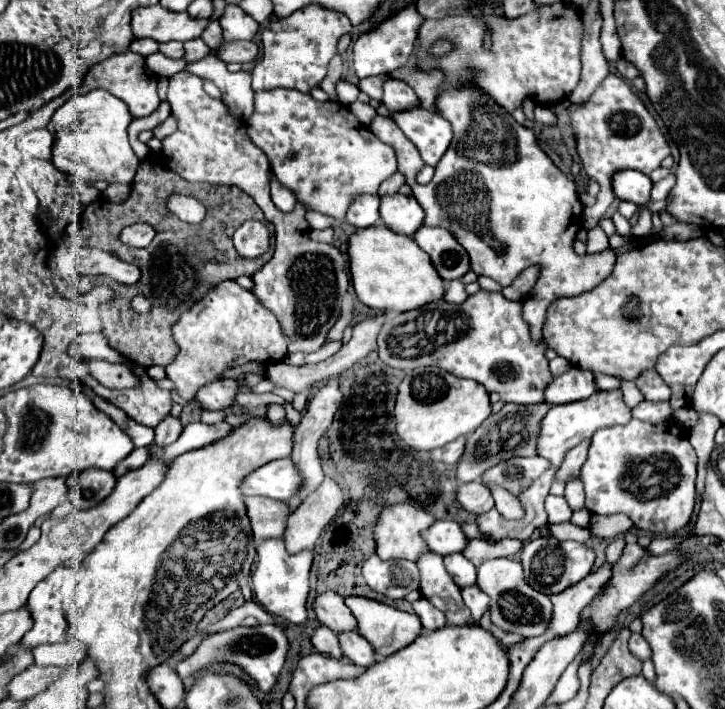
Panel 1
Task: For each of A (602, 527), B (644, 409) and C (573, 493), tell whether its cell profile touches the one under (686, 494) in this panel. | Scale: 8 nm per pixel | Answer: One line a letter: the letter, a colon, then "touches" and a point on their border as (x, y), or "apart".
A: touches (616, 513)
B: touches (651, 423)
C: touches (583, 492)

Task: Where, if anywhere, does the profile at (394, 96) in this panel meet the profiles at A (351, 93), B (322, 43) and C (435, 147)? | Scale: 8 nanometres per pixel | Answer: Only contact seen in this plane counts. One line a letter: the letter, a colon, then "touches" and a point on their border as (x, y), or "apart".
A: apart
B: apart
C: touches (406, 110)

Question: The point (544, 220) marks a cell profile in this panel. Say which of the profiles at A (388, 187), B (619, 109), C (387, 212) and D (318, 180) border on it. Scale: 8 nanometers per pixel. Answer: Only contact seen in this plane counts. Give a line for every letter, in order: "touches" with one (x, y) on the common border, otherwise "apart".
A: touches (403, 174)
B: touches (582, 218)
C: touches (420, 207)
D: touches (387, 144)

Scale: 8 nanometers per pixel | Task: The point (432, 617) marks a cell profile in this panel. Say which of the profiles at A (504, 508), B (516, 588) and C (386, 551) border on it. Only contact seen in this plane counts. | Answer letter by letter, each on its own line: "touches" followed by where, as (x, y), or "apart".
A: apart
B: apart
C: apart

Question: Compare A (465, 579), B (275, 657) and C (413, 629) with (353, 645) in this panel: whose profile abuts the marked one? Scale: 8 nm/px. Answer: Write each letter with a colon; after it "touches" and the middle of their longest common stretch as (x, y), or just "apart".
A: apart
B: apart
C: touches (367, 641)

